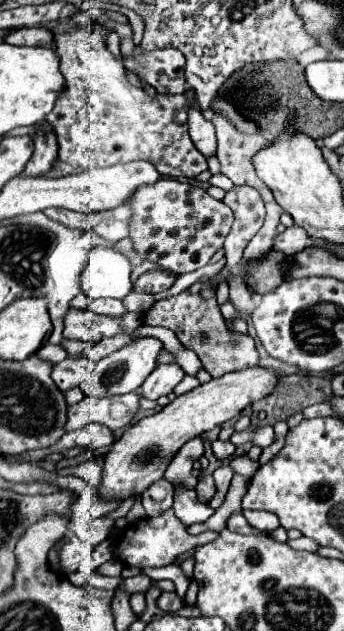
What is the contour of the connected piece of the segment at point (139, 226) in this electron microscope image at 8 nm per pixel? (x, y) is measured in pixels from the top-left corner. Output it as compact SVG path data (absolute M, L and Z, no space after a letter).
M160 178L154 184L140 186L126 204L132 206L130 240L136 252L144 260L176 274L206 266L222 248L234 220L232 210L222 200L216 200L206 190L176 178Z

